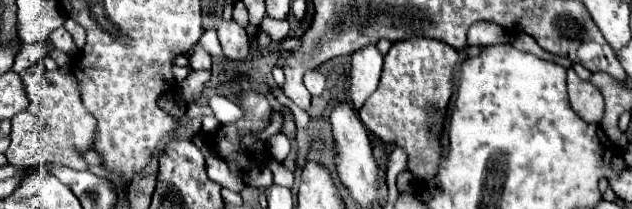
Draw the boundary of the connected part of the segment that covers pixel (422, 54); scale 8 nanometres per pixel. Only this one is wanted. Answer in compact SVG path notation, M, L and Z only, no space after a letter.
M410 38L406 42L396 42L384 56L378 90L358 110L358 118L378 142L384 146L398 146L406 152L408 170L418 180L428 180L438 174L442 160L440 134L452 98L452 80L458 60L458 50L438 40Z

